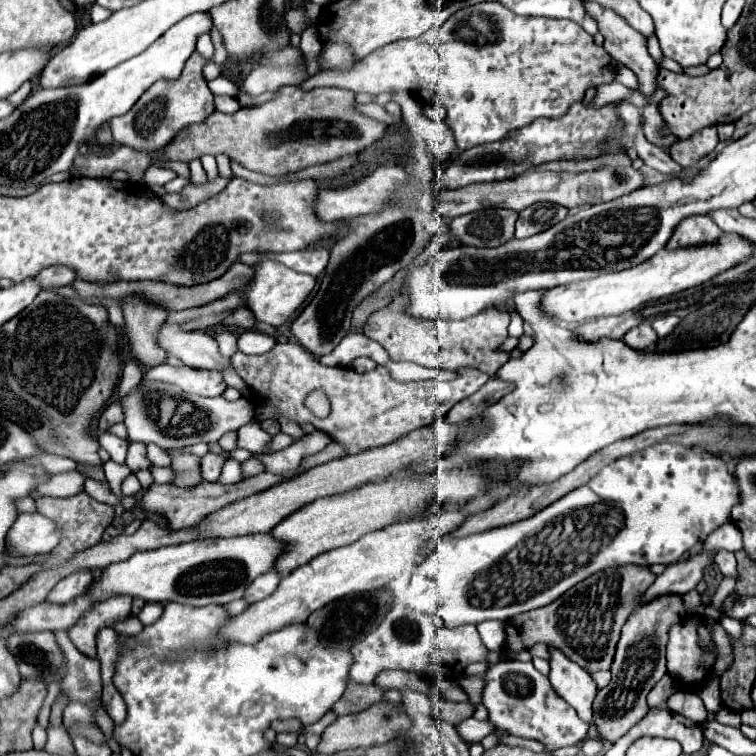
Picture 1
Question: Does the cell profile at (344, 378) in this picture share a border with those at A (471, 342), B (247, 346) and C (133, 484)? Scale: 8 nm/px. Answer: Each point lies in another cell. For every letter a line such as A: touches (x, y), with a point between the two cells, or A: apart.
A: touches (476, 368)
B: touches (256, 354)
C: apart

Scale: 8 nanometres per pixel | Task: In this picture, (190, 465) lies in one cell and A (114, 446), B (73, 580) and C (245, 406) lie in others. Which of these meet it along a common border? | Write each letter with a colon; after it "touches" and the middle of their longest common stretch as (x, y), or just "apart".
A: apart
B: apart
C: touches (175, 448)

